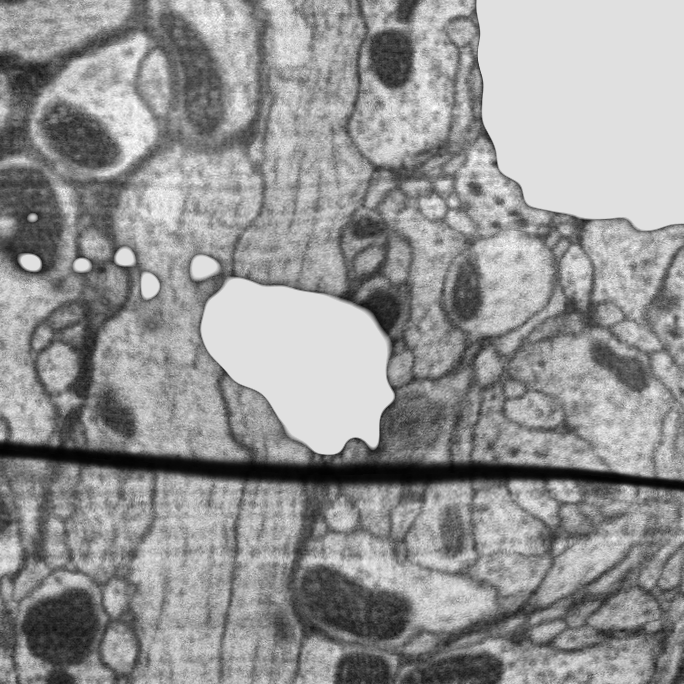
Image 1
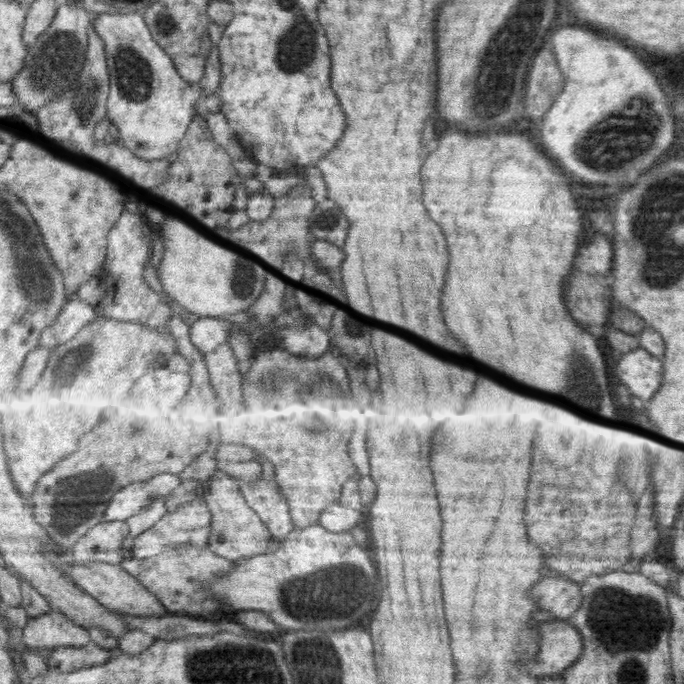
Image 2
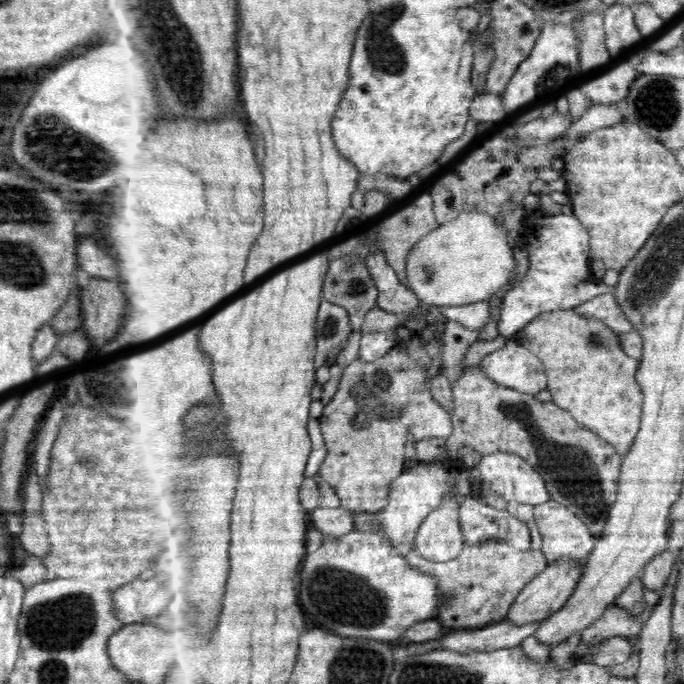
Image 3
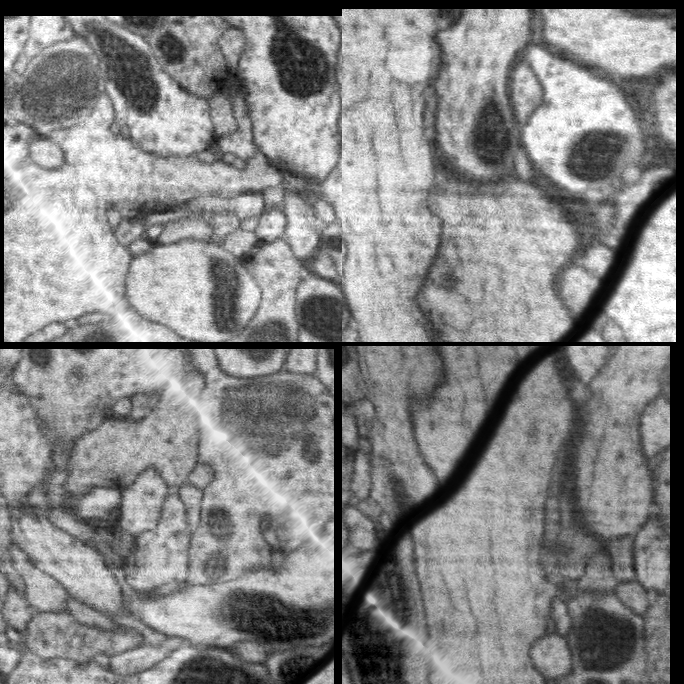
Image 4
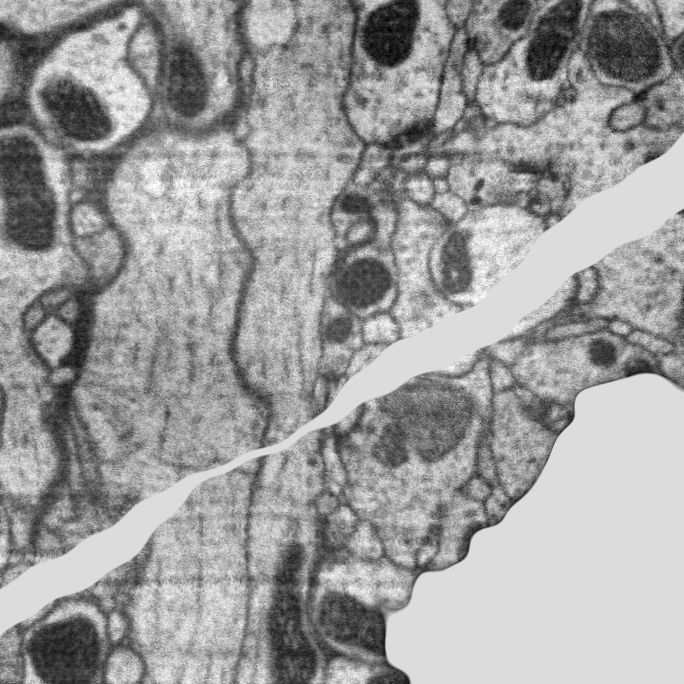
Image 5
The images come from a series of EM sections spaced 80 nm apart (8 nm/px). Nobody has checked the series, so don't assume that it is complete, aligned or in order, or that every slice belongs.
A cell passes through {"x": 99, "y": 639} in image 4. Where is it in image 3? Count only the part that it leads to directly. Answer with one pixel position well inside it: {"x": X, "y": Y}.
{"x": 618, "y": 621}

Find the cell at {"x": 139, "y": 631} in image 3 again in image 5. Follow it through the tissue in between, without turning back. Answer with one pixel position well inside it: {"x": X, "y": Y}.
{"x": 125, "y": 669}

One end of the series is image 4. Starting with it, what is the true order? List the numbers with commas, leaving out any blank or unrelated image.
4, 5, 1, 2, 3

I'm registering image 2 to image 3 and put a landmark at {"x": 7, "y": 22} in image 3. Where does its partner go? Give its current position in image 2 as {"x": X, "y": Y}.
{"x": 681, "y": 2}

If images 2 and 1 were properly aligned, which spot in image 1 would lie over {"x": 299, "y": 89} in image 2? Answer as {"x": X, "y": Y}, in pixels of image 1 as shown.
{"x": 385, "y": 97}

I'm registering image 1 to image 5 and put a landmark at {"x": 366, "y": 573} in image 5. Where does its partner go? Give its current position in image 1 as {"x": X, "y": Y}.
{"x": 345, "y": 541}

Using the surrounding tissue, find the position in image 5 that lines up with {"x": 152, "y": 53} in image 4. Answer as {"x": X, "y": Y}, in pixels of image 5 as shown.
{"x": 534, "y": 17}

